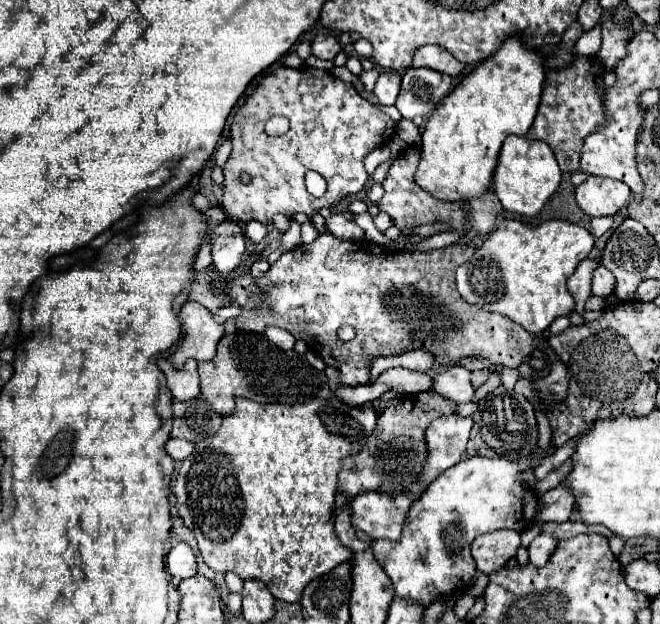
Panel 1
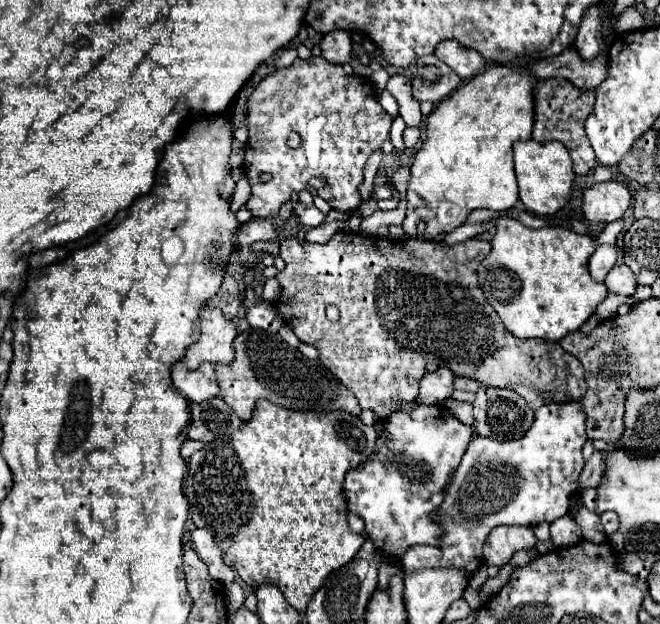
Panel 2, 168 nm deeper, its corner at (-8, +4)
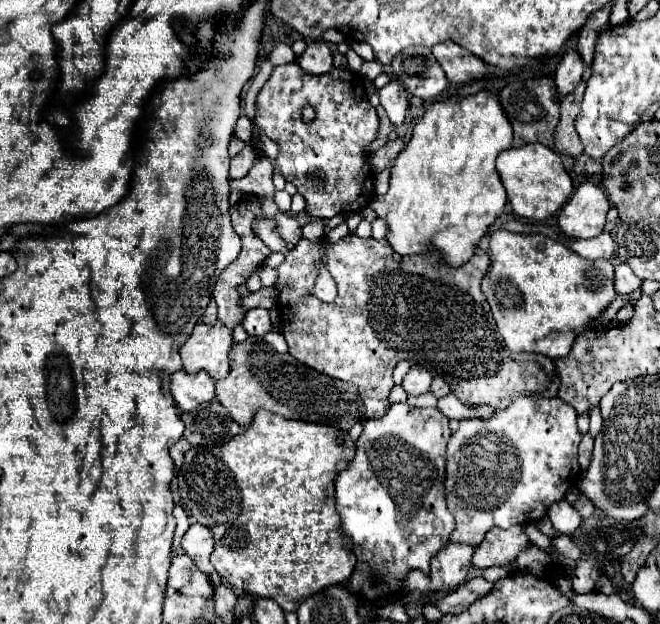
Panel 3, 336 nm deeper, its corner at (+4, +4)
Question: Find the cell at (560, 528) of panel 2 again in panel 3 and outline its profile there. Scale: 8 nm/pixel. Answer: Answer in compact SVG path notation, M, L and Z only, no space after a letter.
M564 499L560 505L550 505L548 517L560 535L572 535L580 527L580 513Z

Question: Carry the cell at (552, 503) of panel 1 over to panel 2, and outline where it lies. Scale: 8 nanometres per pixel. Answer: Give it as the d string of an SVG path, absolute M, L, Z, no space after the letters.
M596 451L584 465L582 473L580 473L580 479L578 479L578 485L580 489L590 489L590 487L598 487L600 479L602 479L602 473L604 473L604 455L600 451Z

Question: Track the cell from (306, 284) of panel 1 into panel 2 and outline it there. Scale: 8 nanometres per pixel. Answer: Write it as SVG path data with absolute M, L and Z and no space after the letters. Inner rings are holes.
M338 231L326 243L300 243L292 237L280 243L280 257L286 265L276 275L280 297L274 301L274 307L302 343L314 345L320 351L324 367L358 397L360 407L372 409L378 419L386 419L398 411L398 401L412 403L418 397L419 382L428 363L448 367L454 375L476 379L482 385L520 391L534 411L544 403L580 401L586 393L580 361L566 353L560 343L556 343L556 357L552 357L554 343L514 337L490 307L476 283L476 269L488 251L490 243L480 239L446 247L436 241L396 241L354 231ZM328 305L340 309L340 321L332 323L326 317Z

